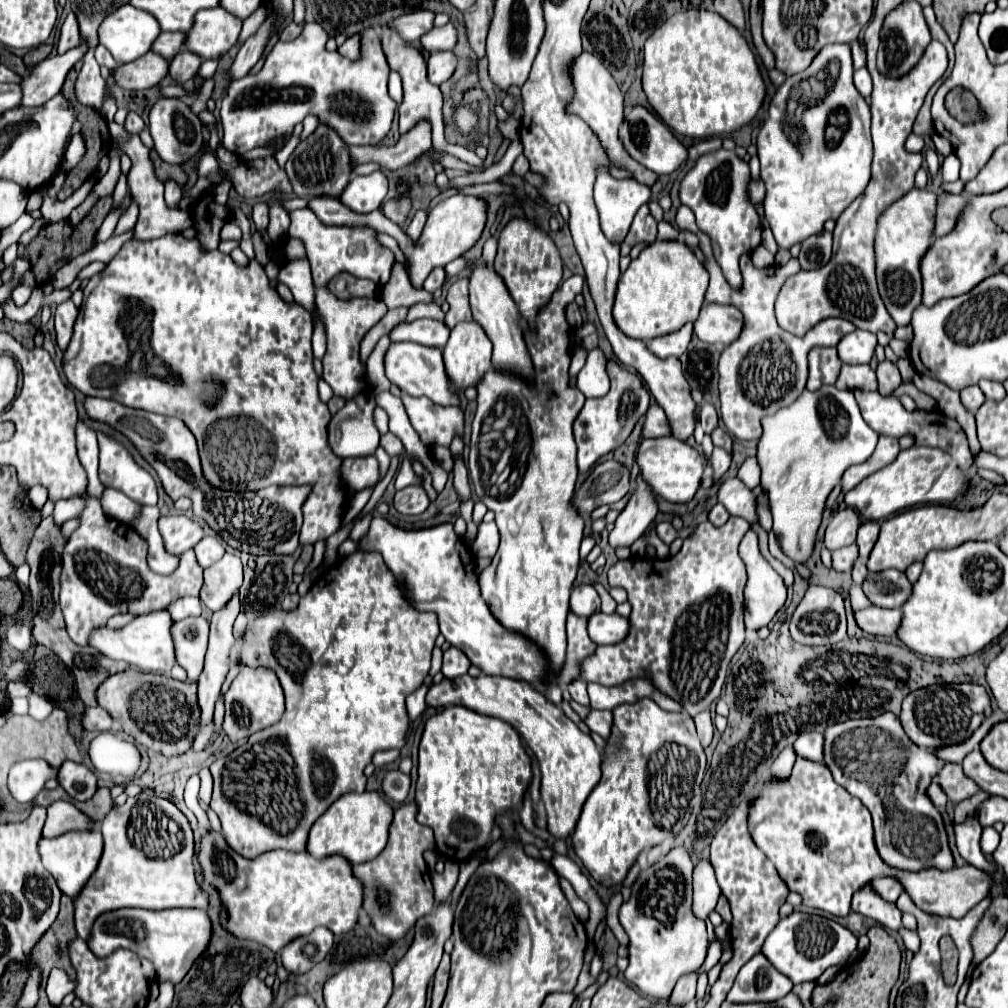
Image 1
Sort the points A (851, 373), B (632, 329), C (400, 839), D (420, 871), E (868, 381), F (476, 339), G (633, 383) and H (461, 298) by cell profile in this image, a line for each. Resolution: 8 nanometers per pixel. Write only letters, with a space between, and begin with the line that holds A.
A E
B
C D
F
G
H

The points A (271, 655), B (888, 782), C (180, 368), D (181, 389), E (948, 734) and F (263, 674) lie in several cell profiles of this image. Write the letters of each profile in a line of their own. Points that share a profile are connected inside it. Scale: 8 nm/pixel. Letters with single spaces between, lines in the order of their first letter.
A
B
C D
E
F

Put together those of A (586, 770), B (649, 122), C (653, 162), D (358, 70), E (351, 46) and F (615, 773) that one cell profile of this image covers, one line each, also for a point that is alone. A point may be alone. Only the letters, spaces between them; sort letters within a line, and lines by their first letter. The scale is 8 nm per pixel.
A
B C
D
E
F

